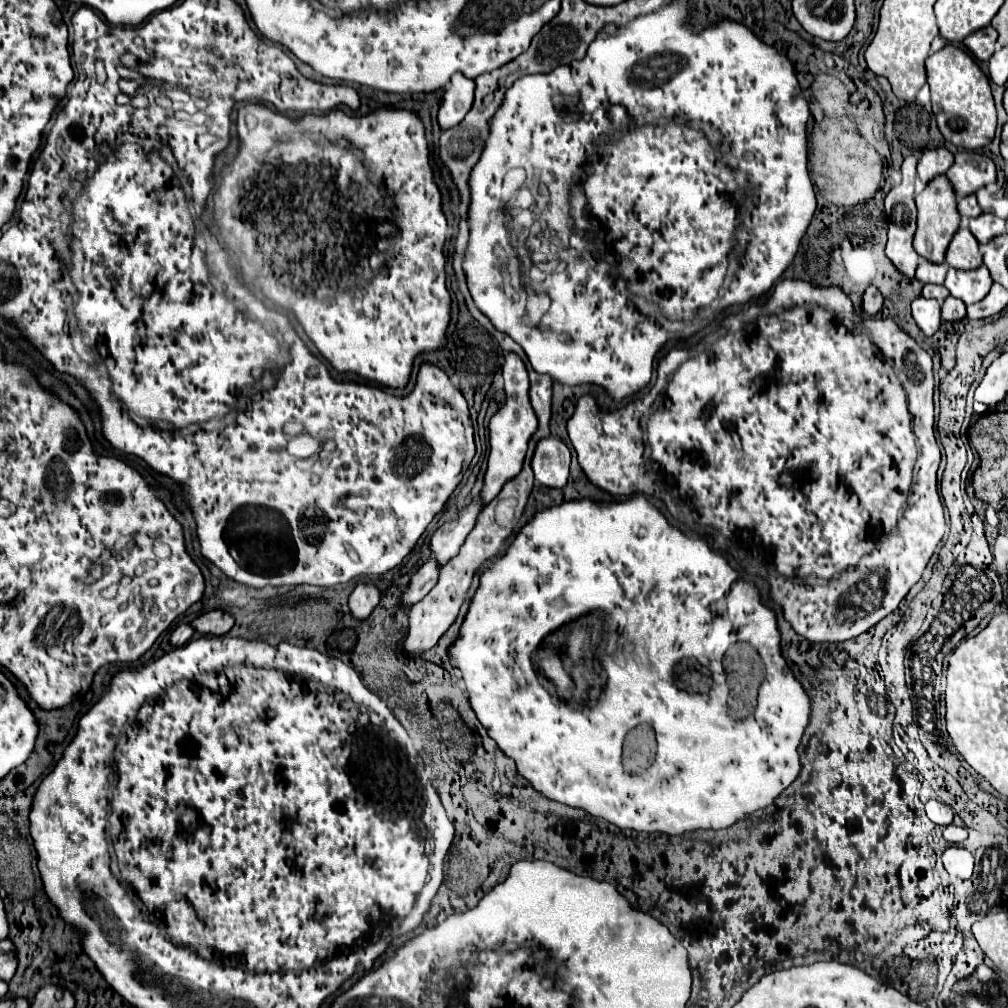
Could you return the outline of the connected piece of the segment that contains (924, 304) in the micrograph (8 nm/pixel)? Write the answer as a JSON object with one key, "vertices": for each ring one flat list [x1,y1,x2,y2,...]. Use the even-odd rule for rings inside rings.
{"vertices":[[919,296,919,298,913,300,911,308,913,308,913,318,915,318,917,326,921,328,921,332,925,336,933,336,941,326,941,306,939,306,939,302]]}

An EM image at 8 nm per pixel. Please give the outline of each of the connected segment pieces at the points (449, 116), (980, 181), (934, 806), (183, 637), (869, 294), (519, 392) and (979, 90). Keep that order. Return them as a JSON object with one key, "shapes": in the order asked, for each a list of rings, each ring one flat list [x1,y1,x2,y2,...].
{"shapes":[[[459,72,453,74,437,116,441,130,457,126,467,116,469,108,473,106,473,92,475,92,475,80,469,80]],[[963,150,955,154,955,164,949,168,947,178,957,196,967,196,995,180,995,164,983,154]],[[929,800,925,804,925,812,927,812,929,820,935,822,935,824,947,826,947,824,953,822,953,810,947,804,941,804,939,800]],[[179,624,171,634,171,644,173,646,183,646,193,638,193,634,195,634,195,628,191,624]],[[869,286,865,290,865,296,863,296,863,310,867,314,875,316,875,314,879,314,881,308,883,308,883,296,881,296,881,292,875,286]],[[509,352,505,356,503,366,503,380,505,380,505,404,501,410,491,418,489,422,489,460,487,460,487,474,485,474,485,486,481,492,483,504,489,504,503,484,517,476,521,472,525,454,527,454,527,442,537,430,537,416,533,416,533,406,529,404,529,376,525,370,525,364,521,358,517,358,515,352]],[[947,44,939,52,933,52,927,62,927,82,931,86,933,114,941,134,955,146,975,150,987,146,995,136,997,114,995,100,989,88,989,78,975,64,975,60,959,46]]]}

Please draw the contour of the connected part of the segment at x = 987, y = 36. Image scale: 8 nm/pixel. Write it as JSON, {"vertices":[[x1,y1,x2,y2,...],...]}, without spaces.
{"vertices":[[985,26,973,34,969,34,963,44,979,58,979,60,989,60,991,54,995,52,995,42,997,42,997,30,993,26]]}

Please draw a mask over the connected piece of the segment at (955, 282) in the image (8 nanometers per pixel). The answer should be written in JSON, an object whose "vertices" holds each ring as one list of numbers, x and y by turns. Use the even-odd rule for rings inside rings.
{"vertices":[[979,266,977,270,957,270,957,268,949,268,947,278,945,278,945,286,947,290,963,300,965,304,975,304,979,300,983,300,991,288,993,280,989,276,989,270,985,266]]}

